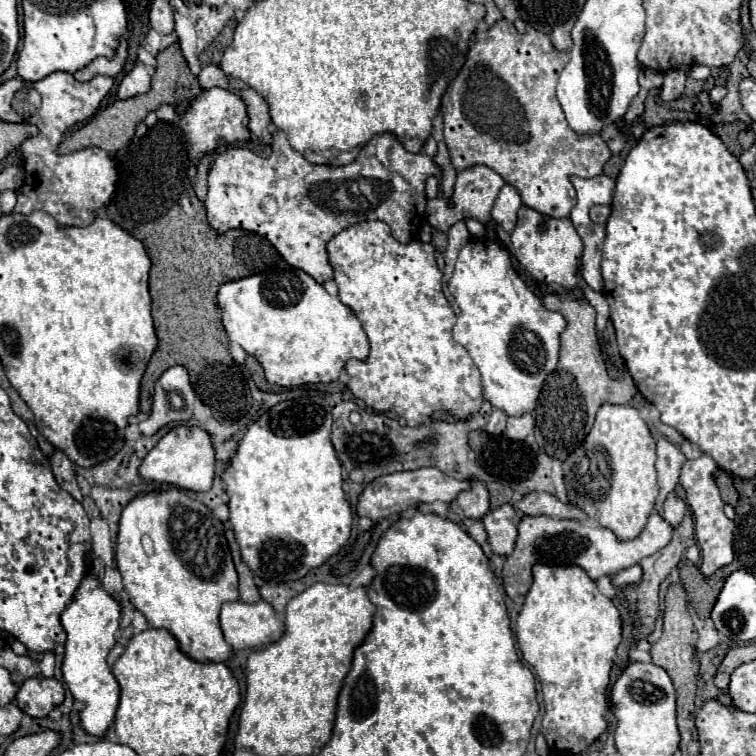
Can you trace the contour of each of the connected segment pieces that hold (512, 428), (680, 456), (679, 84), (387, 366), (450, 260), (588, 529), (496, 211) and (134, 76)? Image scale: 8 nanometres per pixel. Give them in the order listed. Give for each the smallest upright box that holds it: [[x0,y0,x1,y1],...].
[[506,413,534,441],[650,425,686,511],[660,69,686,103],[326,221,484,427],[444,223,470,285],[502,511,674,605],[491,184,522,233],[118,63,150,99]]

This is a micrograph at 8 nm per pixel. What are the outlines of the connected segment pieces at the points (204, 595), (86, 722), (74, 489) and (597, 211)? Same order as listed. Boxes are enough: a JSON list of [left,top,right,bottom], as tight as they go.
[[116,487,238,661],[62,573,120,735],[48,449,82,501],[590,205,610,225]]

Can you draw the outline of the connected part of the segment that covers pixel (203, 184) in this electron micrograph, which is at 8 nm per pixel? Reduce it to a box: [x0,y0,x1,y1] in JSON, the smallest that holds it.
[194,157,210,201]

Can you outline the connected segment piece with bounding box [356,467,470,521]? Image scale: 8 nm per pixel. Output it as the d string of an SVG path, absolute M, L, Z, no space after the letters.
M422 467L422 469L416 469L416 471L392 473L392 475L376 477L376 481L372 481L364 487L364 491L358 497L356 513L360 517L380 521L380 519L386 519L390 515L398 515L398 513L402 513L408 507L418 505L418 503L434 503L434 501L452 503L456 499L456 495L460 491L466 491L468 487L470 487L470 481L452 479L452 477L444 475L442 471L438 471L436 467Z

